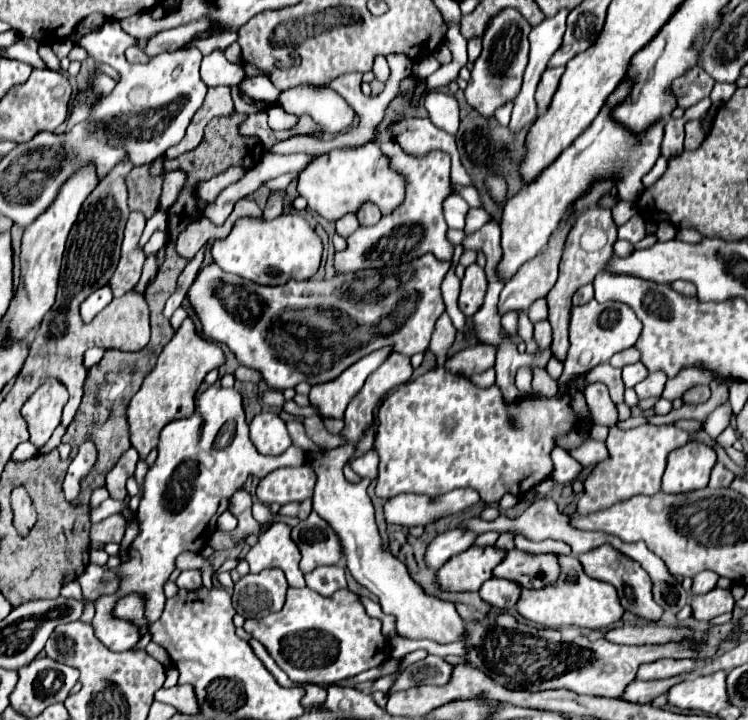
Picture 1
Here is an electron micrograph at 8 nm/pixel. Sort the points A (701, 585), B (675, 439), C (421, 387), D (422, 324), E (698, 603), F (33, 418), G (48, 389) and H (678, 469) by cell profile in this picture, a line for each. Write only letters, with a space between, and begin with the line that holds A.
A
B
C
D
E
F G
H

